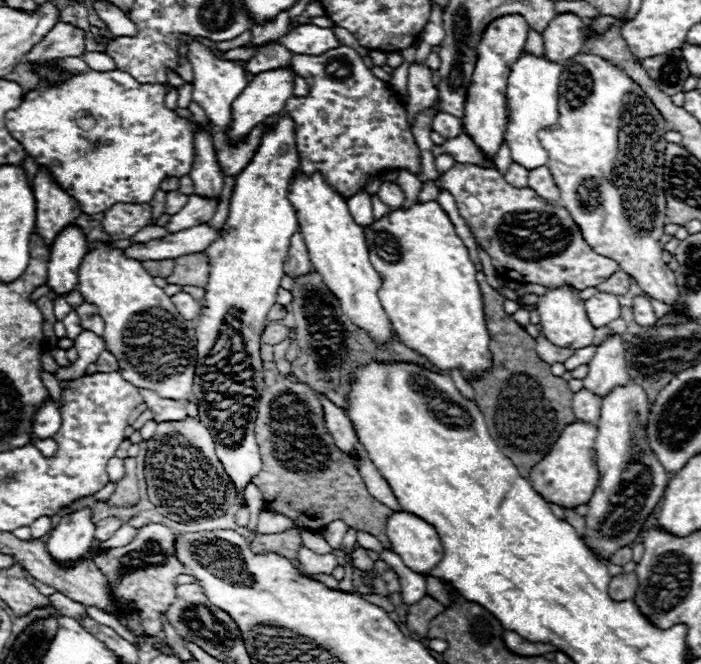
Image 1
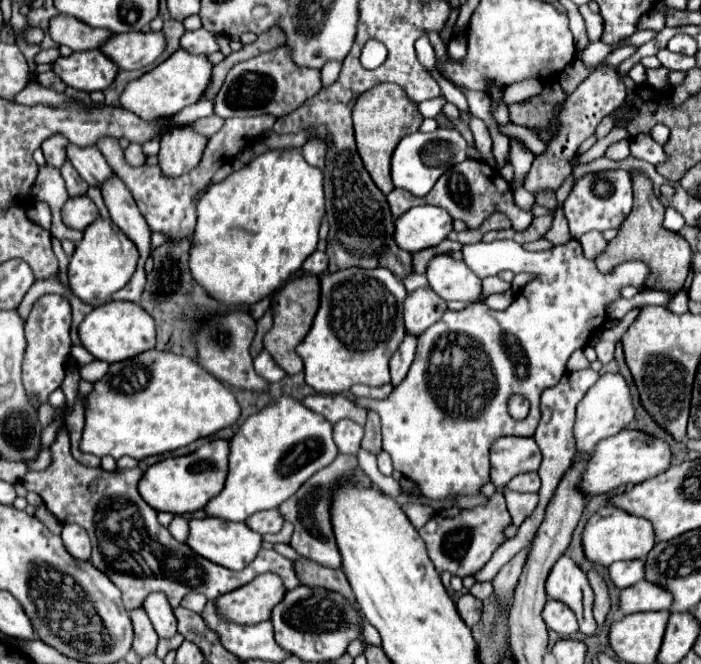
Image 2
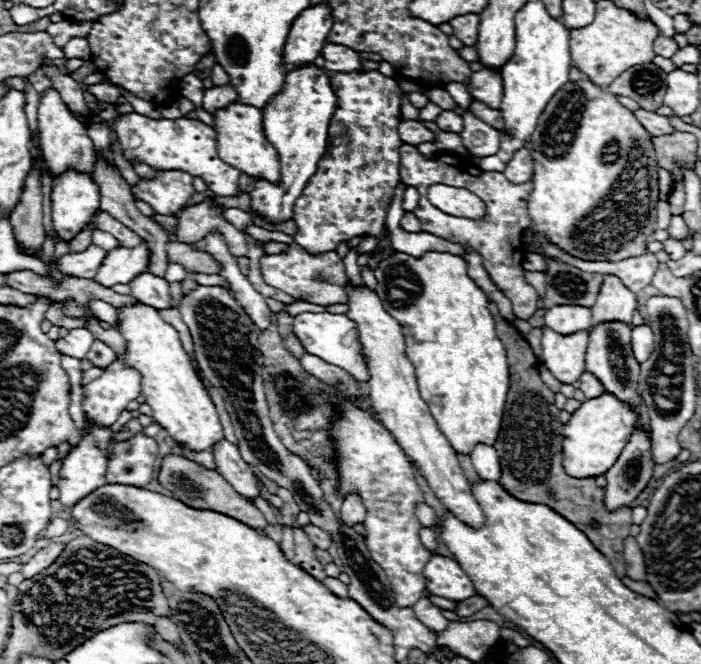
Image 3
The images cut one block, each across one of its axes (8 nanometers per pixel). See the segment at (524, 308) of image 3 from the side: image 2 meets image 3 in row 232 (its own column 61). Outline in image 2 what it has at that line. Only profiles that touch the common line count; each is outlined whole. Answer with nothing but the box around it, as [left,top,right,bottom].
[22,428,300,612]

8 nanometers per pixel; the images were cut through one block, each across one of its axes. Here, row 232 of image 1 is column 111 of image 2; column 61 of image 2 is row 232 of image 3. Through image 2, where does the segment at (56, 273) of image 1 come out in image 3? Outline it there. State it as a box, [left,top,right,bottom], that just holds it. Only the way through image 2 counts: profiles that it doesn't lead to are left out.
[52,172,100,240]

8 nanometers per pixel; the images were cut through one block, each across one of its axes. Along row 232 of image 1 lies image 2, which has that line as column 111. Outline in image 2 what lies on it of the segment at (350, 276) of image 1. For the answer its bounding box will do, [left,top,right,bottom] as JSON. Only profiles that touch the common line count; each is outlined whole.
[78,302,156,364]

